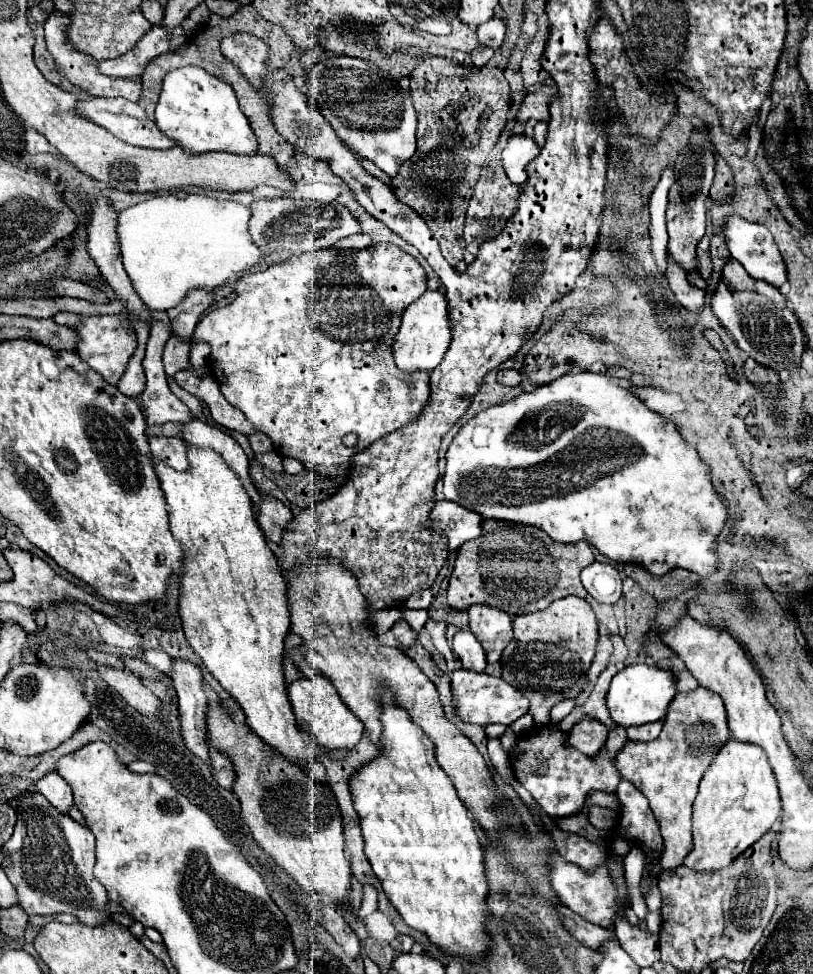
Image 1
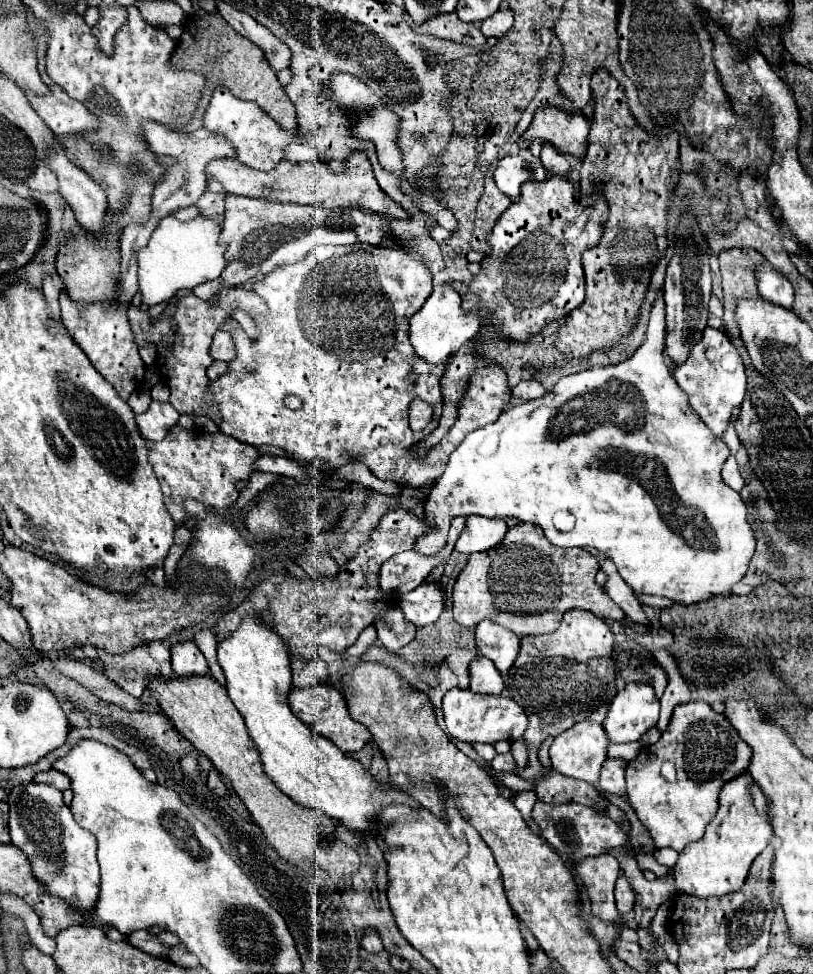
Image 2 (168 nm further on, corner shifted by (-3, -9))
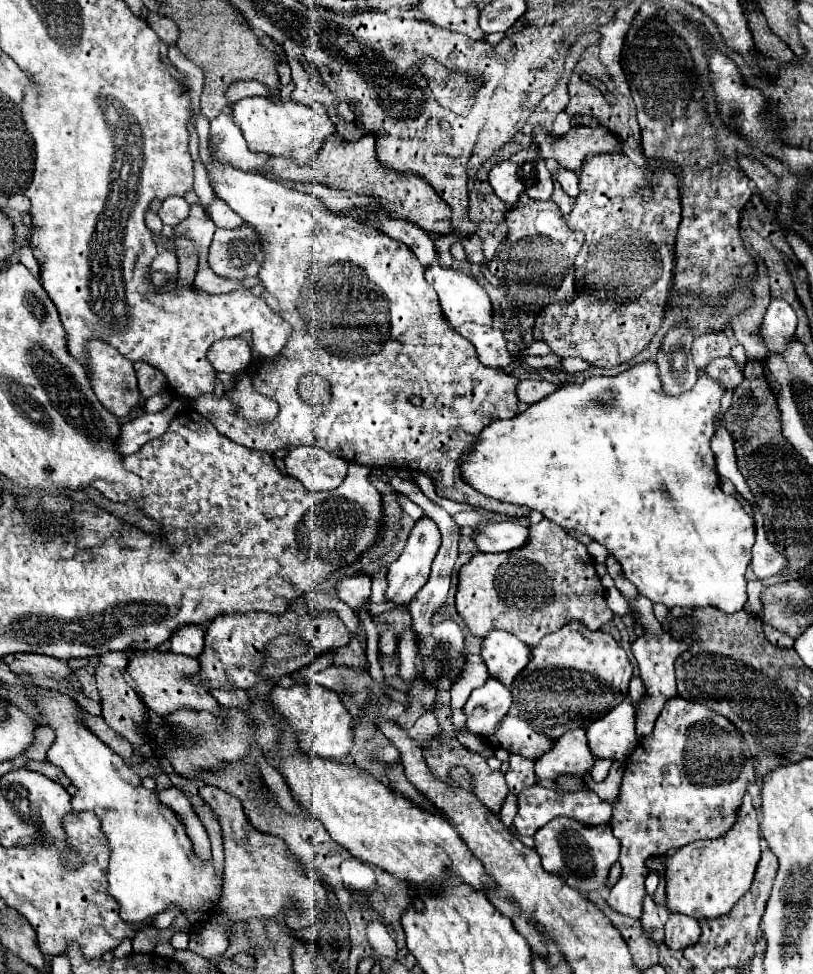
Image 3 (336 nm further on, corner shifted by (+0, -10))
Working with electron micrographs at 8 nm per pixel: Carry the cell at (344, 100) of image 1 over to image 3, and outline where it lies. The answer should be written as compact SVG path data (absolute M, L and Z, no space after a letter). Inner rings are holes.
M464 237L464 239L462 239L462 247L464 247L466 259L468 259L470 263L484 263L482 245L480 245L478 239L474 241L474 237Z

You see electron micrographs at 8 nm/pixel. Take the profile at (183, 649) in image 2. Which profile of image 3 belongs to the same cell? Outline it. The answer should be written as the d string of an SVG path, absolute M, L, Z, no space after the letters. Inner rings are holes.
M184 627L178 635L170 639L170 651L176 655L200 657L204 651L204 629L202 627Z

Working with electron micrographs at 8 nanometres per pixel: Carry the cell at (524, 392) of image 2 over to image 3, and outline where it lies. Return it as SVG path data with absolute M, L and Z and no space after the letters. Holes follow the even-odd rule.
M526 379L526 381L520 381L516 387L518 399L526 405L532 405L532 403L544 399L552 391L556 391L556 385L552 385L548 381L540 381L540 379Z

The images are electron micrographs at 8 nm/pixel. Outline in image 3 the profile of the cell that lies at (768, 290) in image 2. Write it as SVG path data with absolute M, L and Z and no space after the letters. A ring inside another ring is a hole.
M772 299L762 323L762 337L770 351L782 351L782 347L794 337L796 313L790 303Z

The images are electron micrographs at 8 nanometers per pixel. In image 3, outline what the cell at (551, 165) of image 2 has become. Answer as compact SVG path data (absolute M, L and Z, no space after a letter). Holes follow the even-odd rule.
M558 167L558 171L556 171L556 181L562 185L562 189L564 189L570 197L576 199L576 195L578 195L578 175L576 175L574 171L564 169L564 167Z

